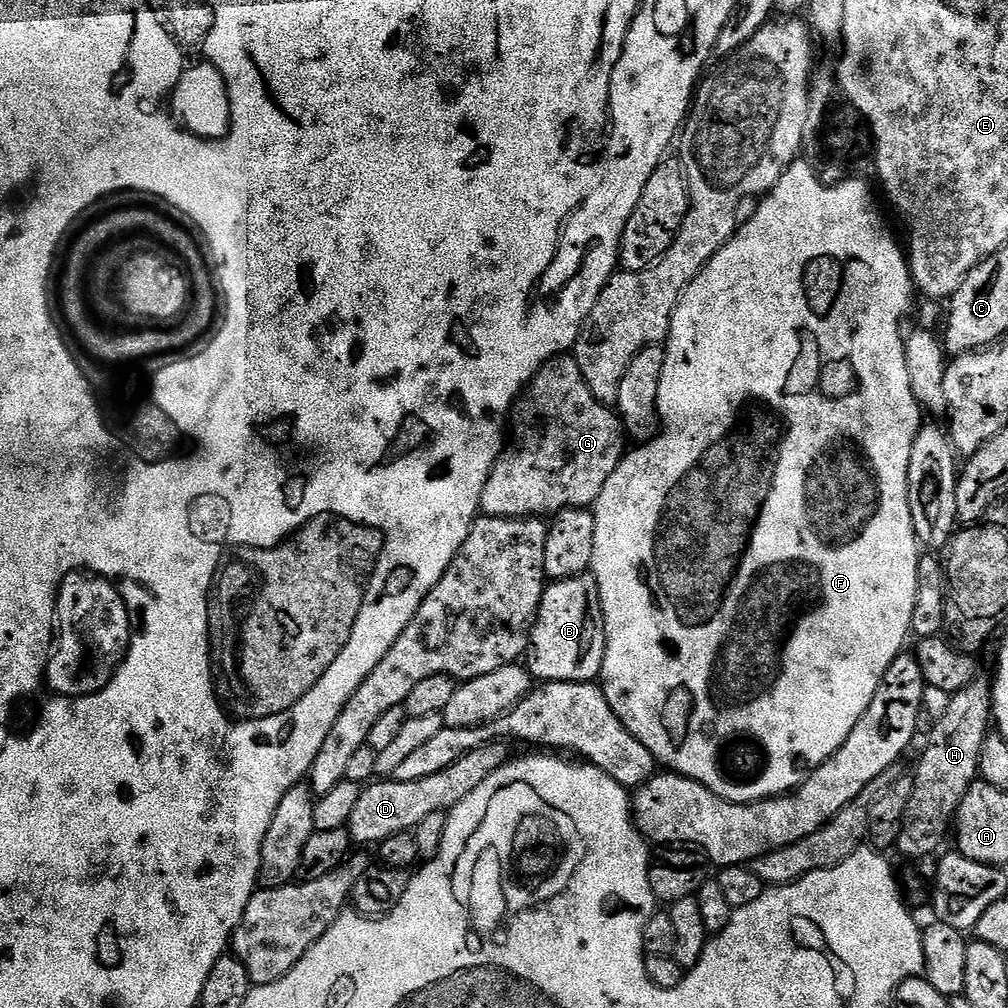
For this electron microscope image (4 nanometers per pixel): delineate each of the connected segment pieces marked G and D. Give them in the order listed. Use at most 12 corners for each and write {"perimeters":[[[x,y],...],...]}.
{"perimeters":[[[575,355],[512,406],[482,490],[497,520],[591,509],[626,454]],[[483,744],[430,778],[384,778],[361,791],[346,825],[356,846],[412,832],[456,808],[509,745]]]}

